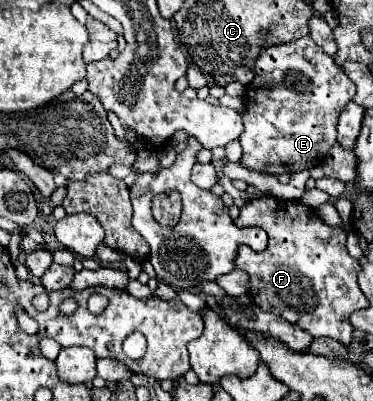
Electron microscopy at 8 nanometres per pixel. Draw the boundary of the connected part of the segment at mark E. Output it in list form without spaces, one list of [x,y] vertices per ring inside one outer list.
[[[311,37],[265,47],[255,63],[253,87],[247,85],[245,113],[241,115],[245,129],[239,137],[243,157],[239,163],[249,171],[269,175],[311,169],[337,143],[337,119],[353,99],[355,85]]]

